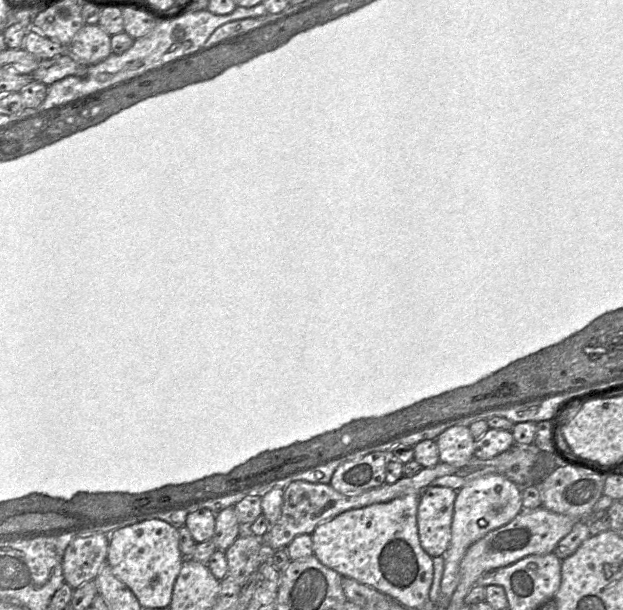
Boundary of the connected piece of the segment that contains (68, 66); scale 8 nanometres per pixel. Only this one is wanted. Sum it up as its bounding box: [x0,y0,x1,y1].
[30,52,87,86]

